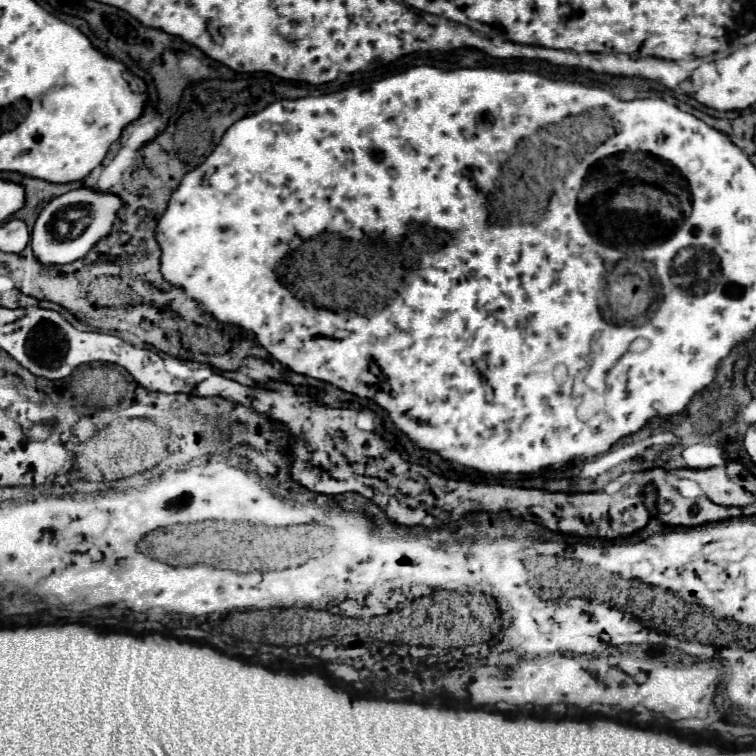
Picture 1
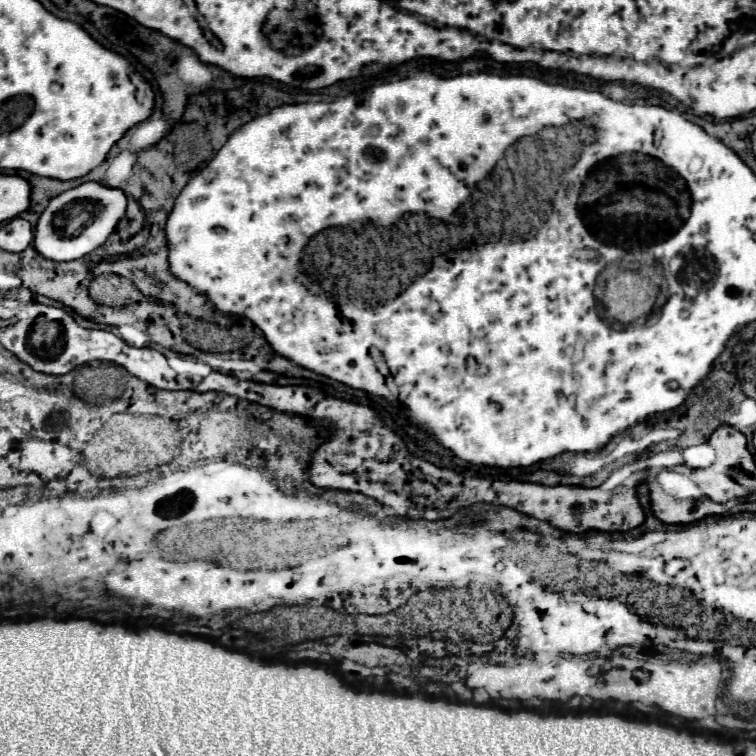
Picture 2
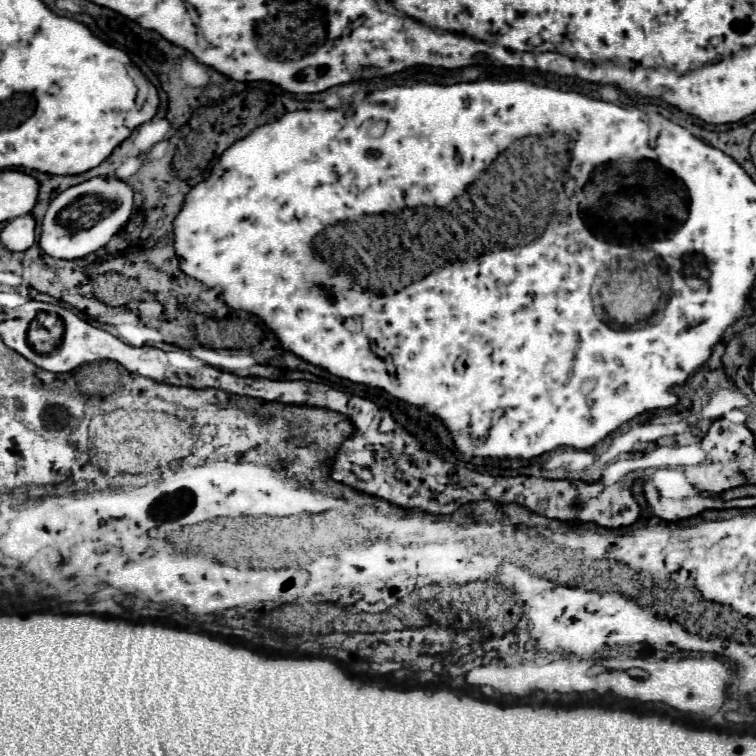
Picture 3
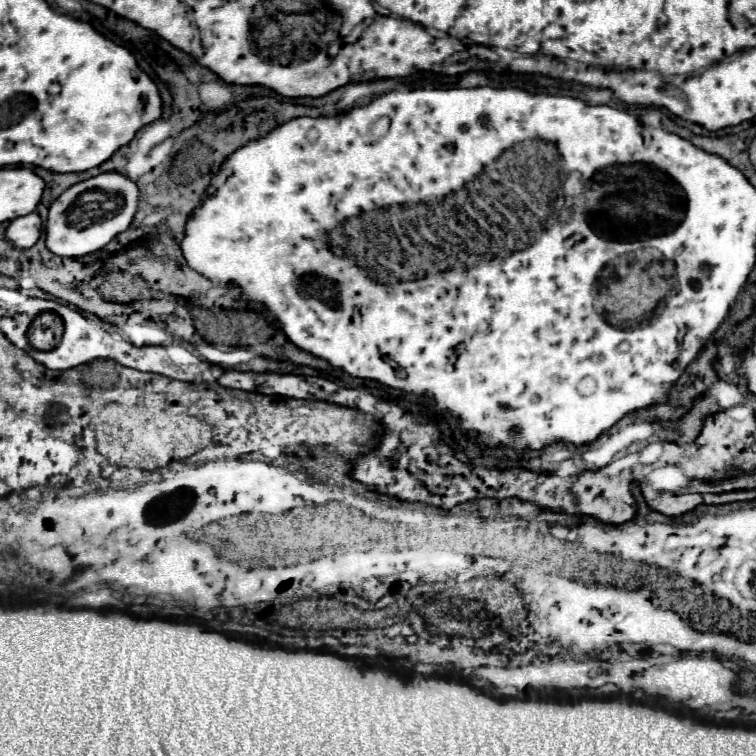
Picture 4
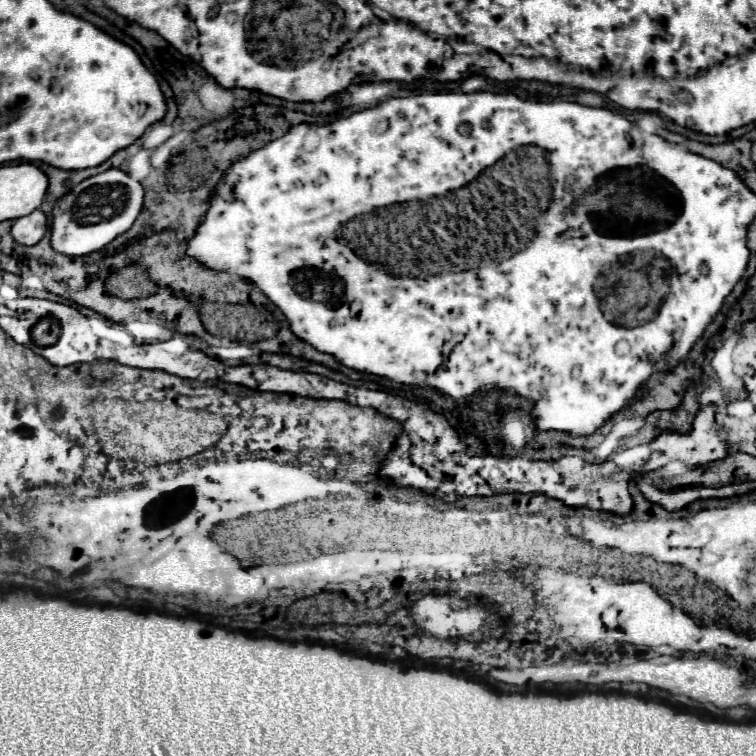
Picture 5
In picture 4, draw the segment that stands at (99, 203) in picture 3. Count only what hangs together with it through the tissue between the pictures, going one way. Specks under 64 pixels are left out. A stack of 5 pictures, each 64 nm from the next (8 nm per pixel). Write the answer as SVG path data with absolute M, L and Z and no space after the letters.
M104 172L68 188L52 206L46 222L46 246L56 256L78 258L104 248L120 232L128 230L138 210L140 190L120 172Z

